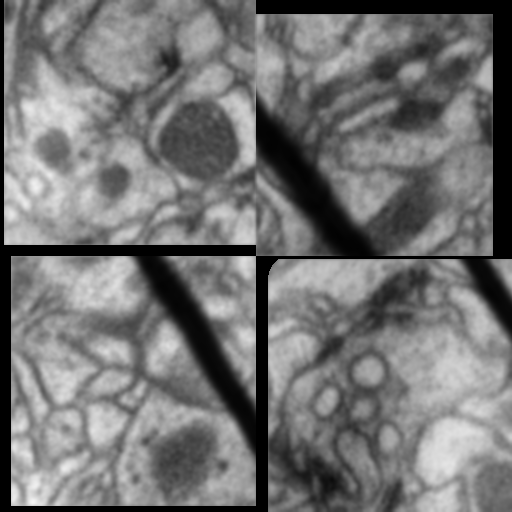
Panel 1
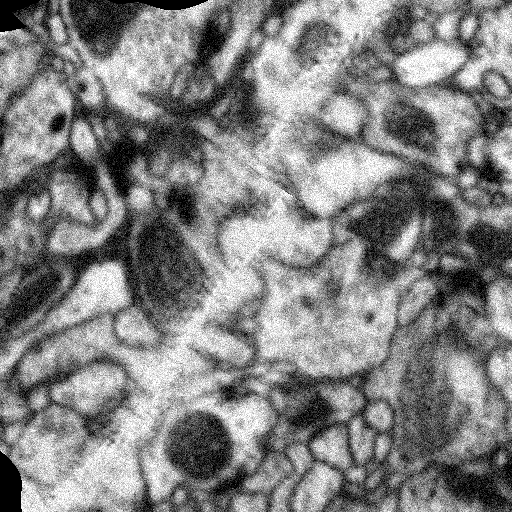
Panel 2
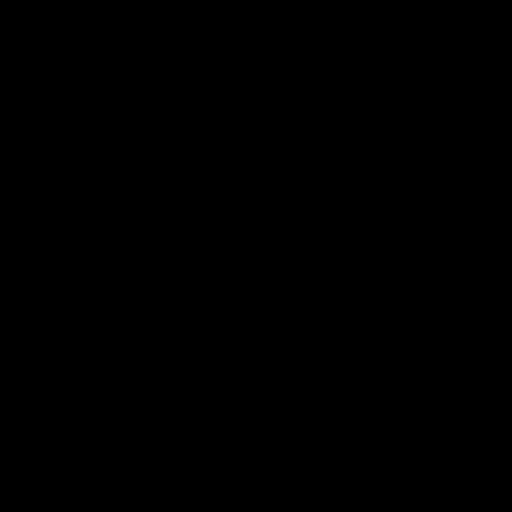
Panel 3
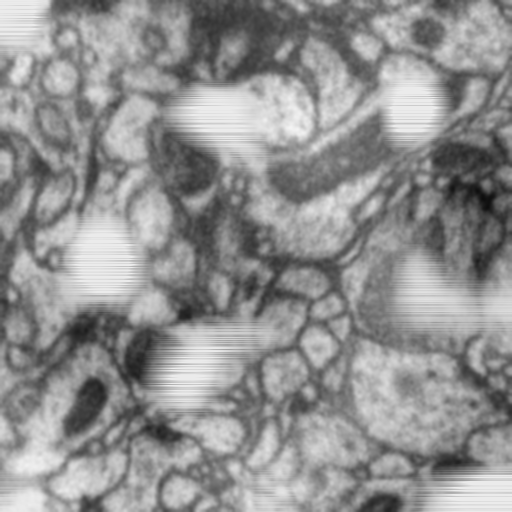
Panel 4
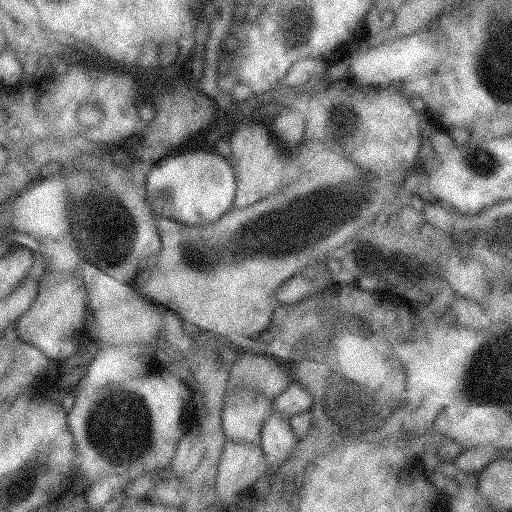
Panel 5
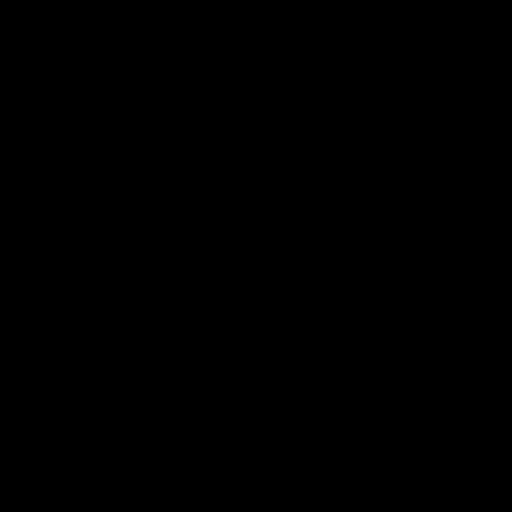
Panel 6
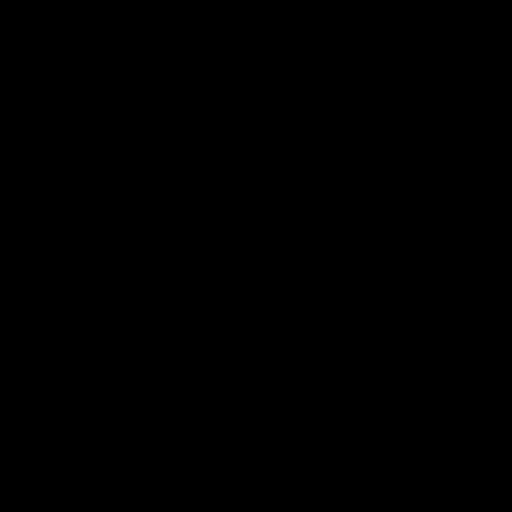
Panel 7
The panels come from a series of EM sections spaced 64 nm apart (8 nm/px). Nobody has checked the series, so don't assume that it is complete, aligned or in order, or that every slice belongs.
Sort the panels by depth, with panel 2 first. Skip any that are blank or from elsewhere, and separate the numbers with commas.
2, 5, 4, 1

